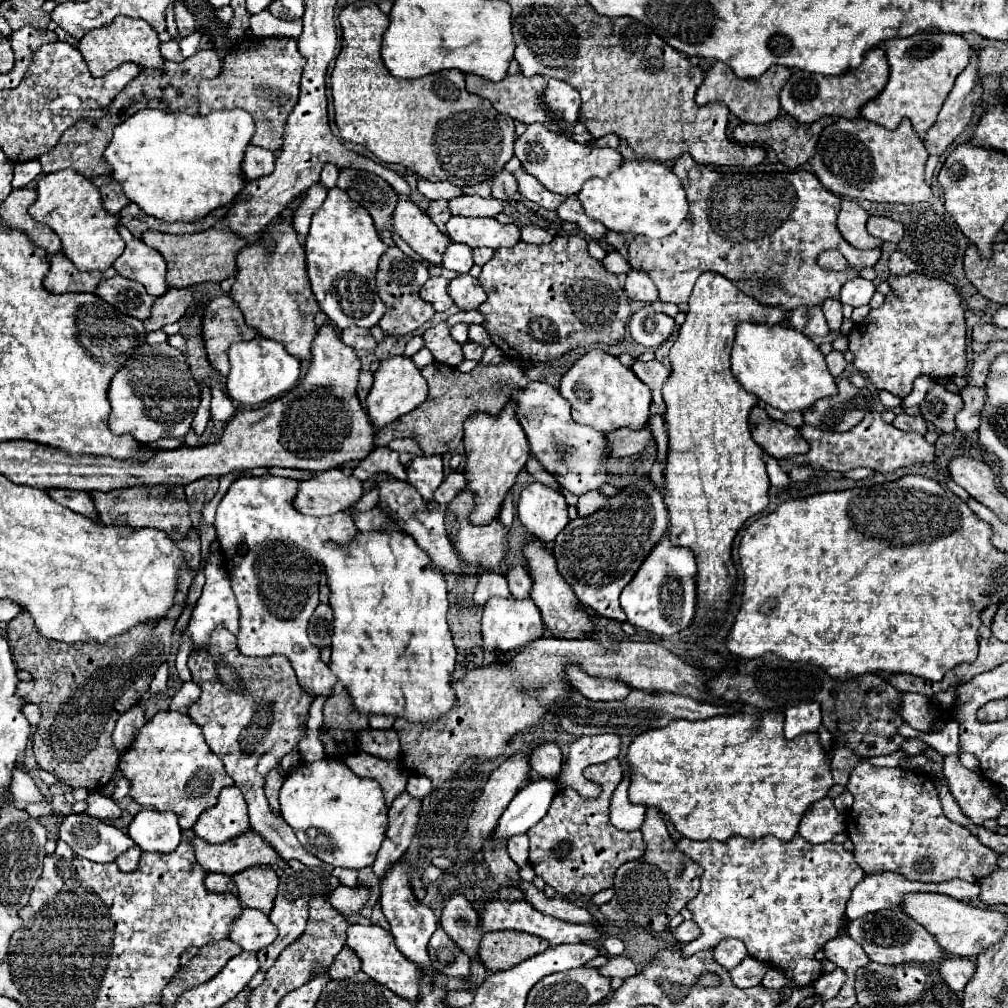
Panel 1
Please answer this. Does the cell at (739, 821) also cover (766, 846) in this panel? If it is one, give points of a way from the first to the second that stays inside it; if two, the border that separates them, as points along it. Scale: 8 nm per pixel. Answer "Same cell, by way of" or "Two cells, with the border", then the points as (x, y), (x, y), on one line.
Two cells, with the border (720, 841), (725, 842), (729, 840), (729, 837), (734, 836), (758, 839), (765, 835), (774, 835), (777, 839), (786, 842), (792, 841), (793, 838)

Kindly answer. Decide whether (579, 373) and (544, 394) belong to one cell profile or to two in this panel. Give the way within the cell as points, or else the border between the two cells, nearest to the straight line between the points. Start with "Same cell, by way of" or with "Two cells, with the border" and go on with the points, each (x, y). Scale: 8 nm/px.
Two cells, with the border (558, 388), (559, 393), (571, 404), (571, 417), (577, 423), (589, 426), (605, 434)

